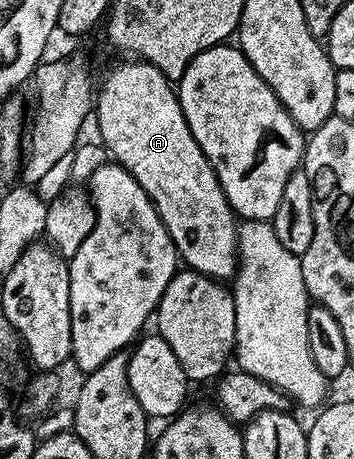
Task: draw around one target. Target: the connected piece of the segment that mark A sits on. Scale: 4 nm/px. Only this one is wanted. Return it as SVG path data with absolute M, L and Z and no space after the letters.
M140 60L125 61L129 62L119 63L118 66L102 80L101 91L98 89L95 94L97 130L101 133L101 138L105 141L106 148L113 153L110 154L112 161L123 168L127 168L127 172L131 172L131 176L139 184L139 188L143 188L143 192L147 192L147 196L152 200L154 208L157 209L157 215L163 220L163 224L175 244L180 261L184 263L188 269L197 270L200 274L206 274L209 278L216 278L218 280L232 279L237 273L237 264L239 261L239 255L237 253L237 227L239 225L239 218L238 215L234 214L233 205L227 200L227 196L221 187L221 182L217 178L217 173L211 168L211 164L207 160L203 148L199 148L195 136L191 136L191 128L183 116L183 108L181 107L181 101L177 99L177 91L174 83L159 68L155 68L149 62L142 62Z

